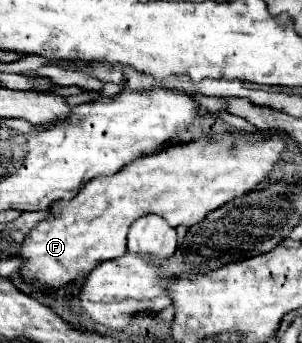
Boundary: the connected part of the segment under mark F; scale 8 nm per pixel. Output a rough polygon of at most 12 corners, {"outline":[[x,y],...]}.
{"outline":[[279,135],[173,145],[95,177],[25,237],[37,291],[191,227],[277,165]]}

